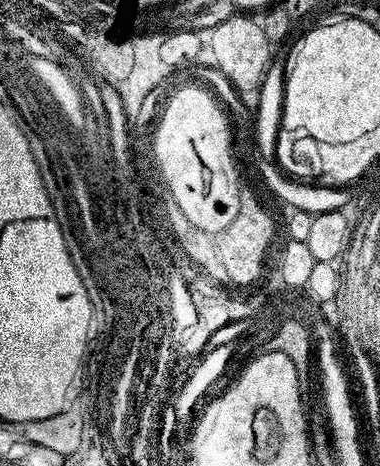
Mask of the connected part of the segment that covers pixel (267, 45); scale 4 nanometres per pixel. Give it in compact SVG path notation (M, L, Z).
M236 16L206 31L201 58L213 69L220 70L231 81L240 104L249 112L255 112L261 100L262 84L273 59L273 44L265 36L262 25L251 18L254 17Z

